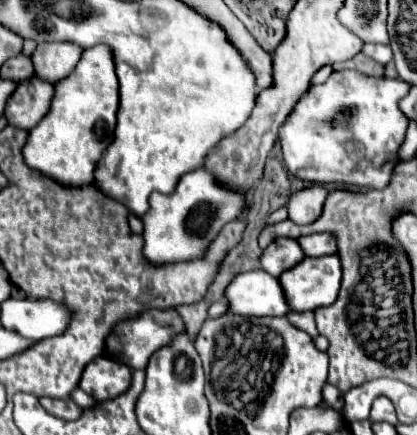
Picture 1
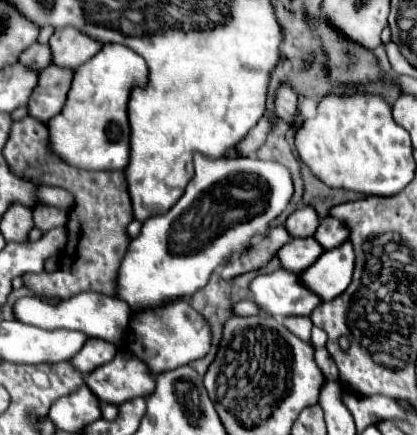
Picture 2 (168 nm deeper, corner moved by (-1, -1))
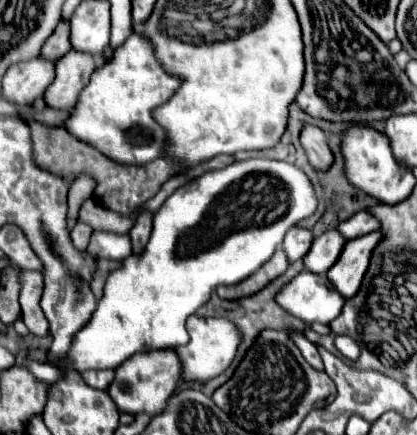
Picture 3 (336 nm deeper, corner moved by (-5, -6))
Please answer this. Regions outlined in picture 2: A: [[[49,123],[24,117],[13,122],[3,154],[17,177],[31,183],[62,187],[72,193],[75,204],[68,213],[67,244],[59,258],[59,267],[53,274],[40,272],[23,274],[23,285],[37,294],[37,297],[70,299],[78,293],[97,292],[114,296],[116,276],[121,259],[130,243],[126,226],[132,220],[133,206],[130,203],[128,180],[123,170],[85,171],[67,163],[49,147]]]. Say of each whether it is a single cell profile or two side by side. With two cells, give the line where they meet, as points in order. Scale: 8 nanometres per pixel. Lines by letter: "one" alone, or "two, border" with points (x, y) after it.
A: one

